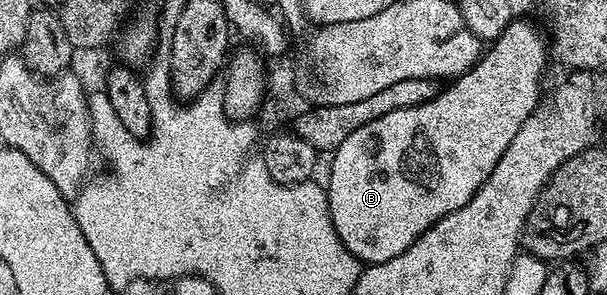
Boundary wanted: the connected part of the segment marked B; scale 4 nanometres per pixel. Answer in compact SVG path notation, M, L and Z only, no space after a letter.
M527 18L514 20L488 47L491 48L488 52L486 49L476 63L472 64L463 75L454 77L453 82L448 83L451 85L444 92L442 89L429 102L425 102L421 106L413 106L409 110L393 110L393 114L385 114L385 118L361 126L361 130L349 134L349 138L345 138L345 142L341 142L341 146L335 148L330 157L330 160L332 159L331 173L328 174L327 180L325 179L329 214L333 218L333 226L343 245L364 265L380 264L389 262L389 258L397 258L397 254L409 250L409 246L413 246L415 239L425 230L433 227L442 216L453 214L453 210L461 210L461 206L465 206L465 202L469 202L469 198L473 198L476 190L483 185L485 178L489 178L489 174L497 166L501 154L507 149L509 142L513 142L517 130L521 130L523 123L535 111L540 103L539 79L543 76L543 67L547 64L547 56L543 53L542 34L529 21L530 19Z

